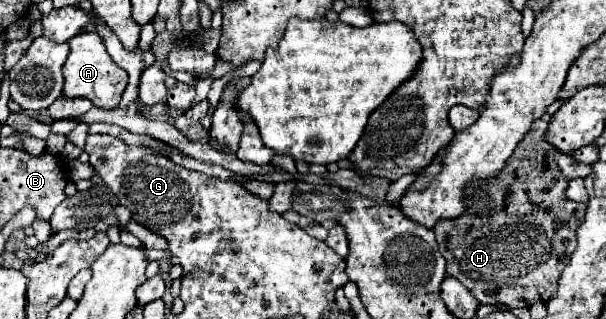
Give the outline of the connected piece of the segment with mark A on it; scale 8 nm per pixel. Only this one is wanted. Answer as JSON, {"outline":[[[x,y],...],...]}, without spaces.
{"outline":[[[81,32],[69,40],[71,54],[63,66],[63,76],[65,76],[65,86],[63,86],[63,96],[67,98],[87,98],[93,102],[97,108],[113,110],[119,108],[121,94],[127,88],[129,76],[123,68],[119,68],[111,56],[105,50],[103,38],[97,32]]]}

